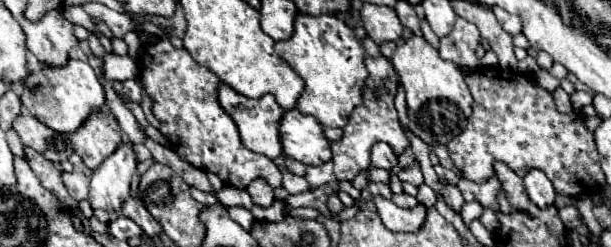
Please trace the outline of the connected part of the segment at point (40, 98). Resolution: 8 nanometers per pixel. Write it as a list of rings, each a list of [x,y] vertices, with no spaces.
[[[69,58],[65,66],[55,68],[55,66],[43,64],[39,72],[27,74],[27,78],[23,80],[21,104],[31,116],[35,116],[39,122],[49,126],[51,130],[69,134],[69,132],[75,132],[81,126],[81,122],[85,122],[91,110],[105,104],[105,92],[97,74],[87,62]]]

